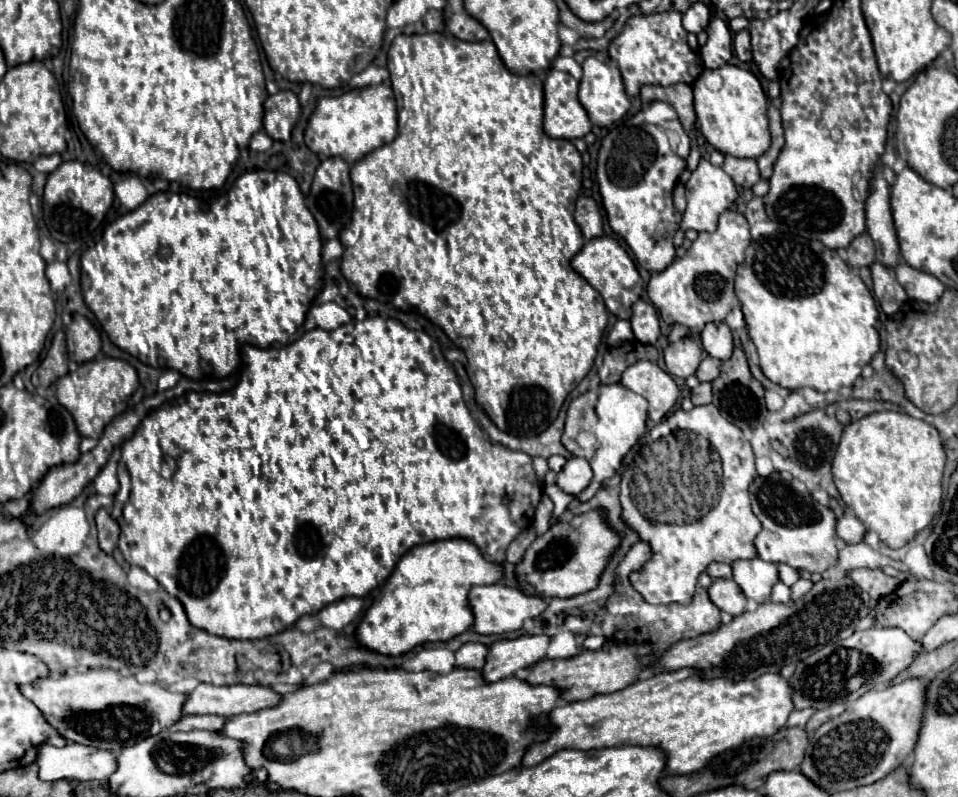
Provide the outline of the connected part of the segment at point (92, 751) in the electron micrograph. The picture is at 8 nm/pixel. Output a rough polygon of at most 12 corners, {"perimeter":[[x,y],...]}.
{"perimeter":[[43,744],[41,780],[103,780],[117,770],[111,750]]}

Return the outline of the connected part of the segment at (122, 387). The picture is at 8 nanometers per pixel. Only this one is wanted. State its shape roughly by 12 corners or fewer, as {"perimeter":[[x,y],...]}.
{"perimeter":[[121,358],[61,376],[57,400],[81,436],[101,438],[139,378]]}

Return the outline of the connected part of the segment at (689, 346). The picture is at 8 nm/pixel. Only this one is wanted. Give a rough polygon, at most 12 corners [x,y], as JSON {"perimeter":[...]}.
{"perimeter":[[689,336],[665,348],[671,376],[689,378],[701,346]]}

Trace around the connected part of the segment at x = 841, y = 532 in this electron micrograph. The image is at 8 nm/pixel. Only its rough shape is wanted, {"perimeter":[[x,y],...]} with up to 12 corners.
{"perimeter":[[849,514],[837,518],[837,536],[847,544],[863,540],[865,526]]}

